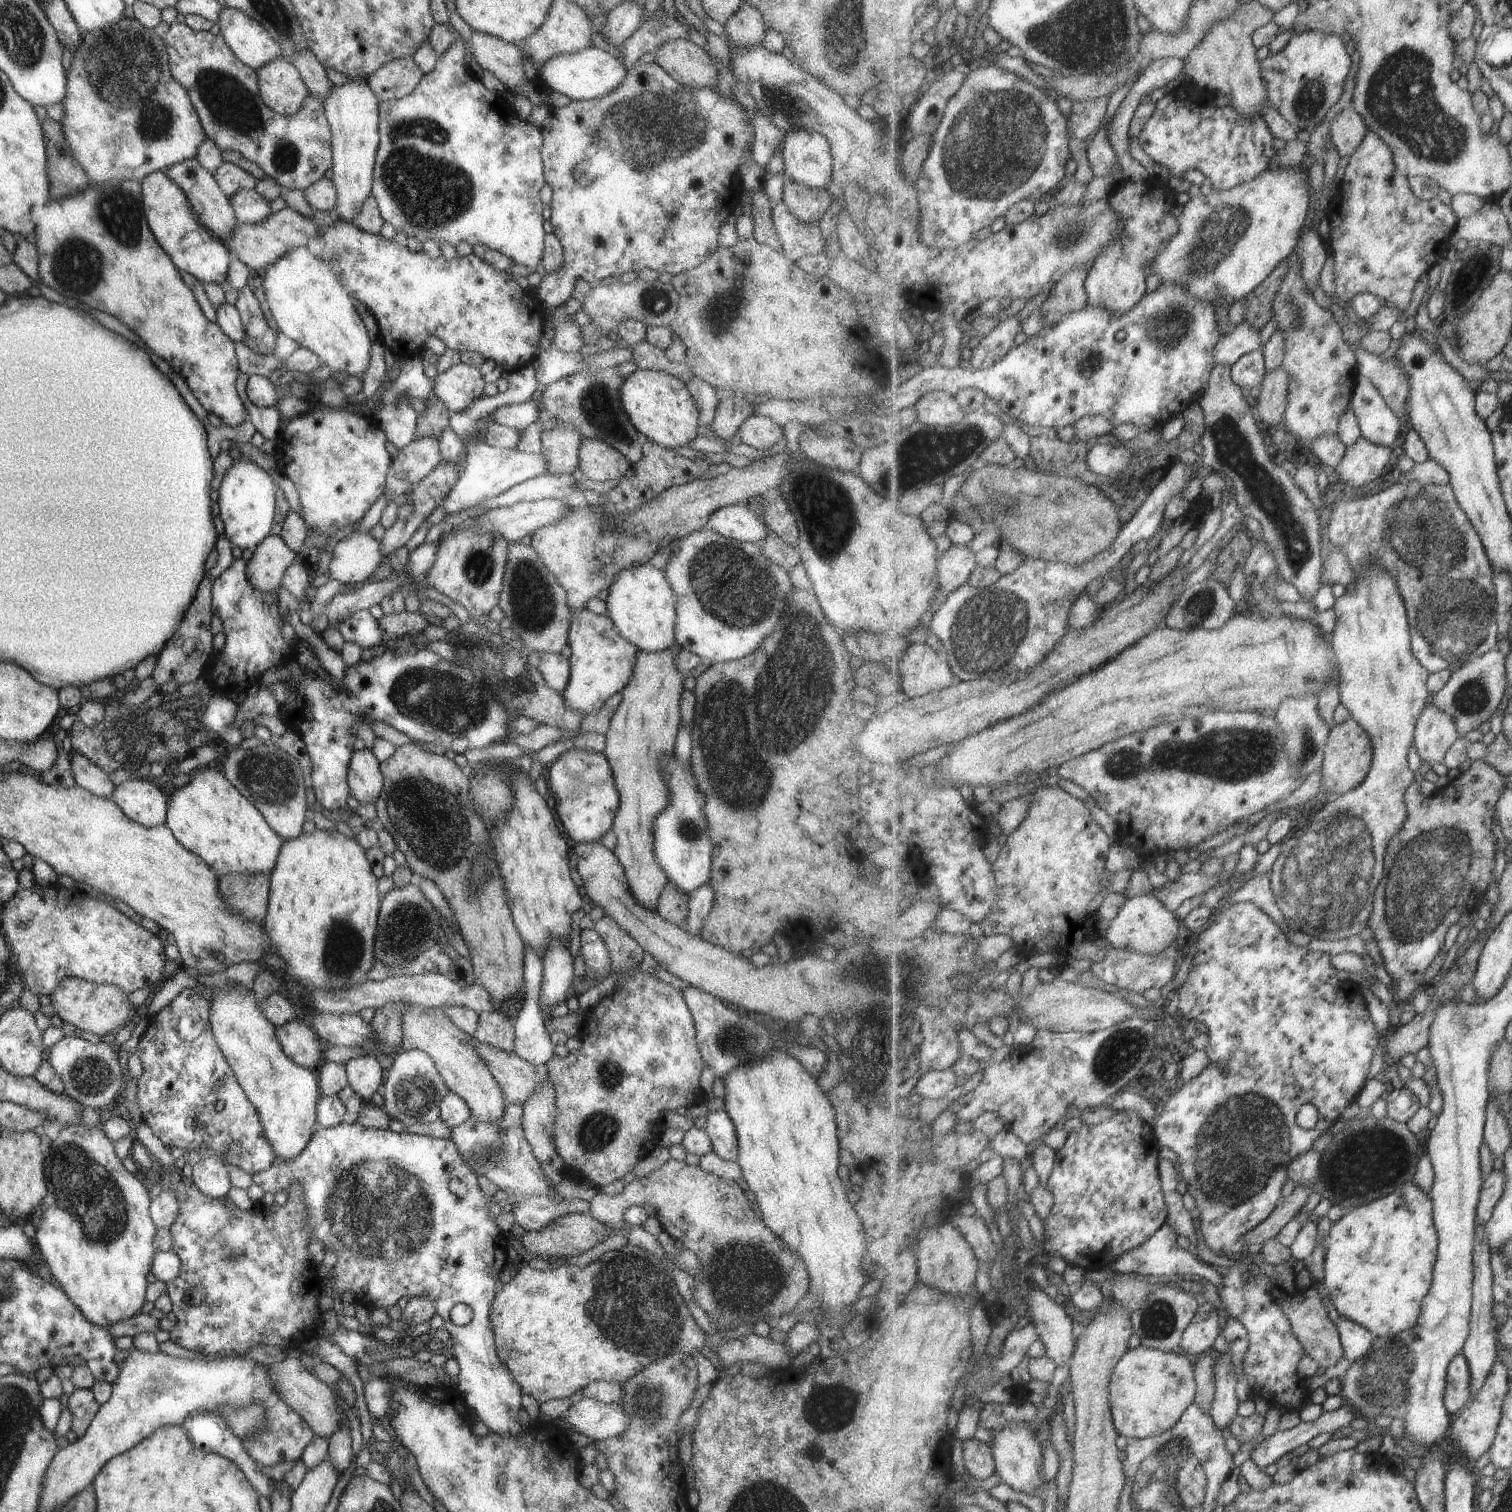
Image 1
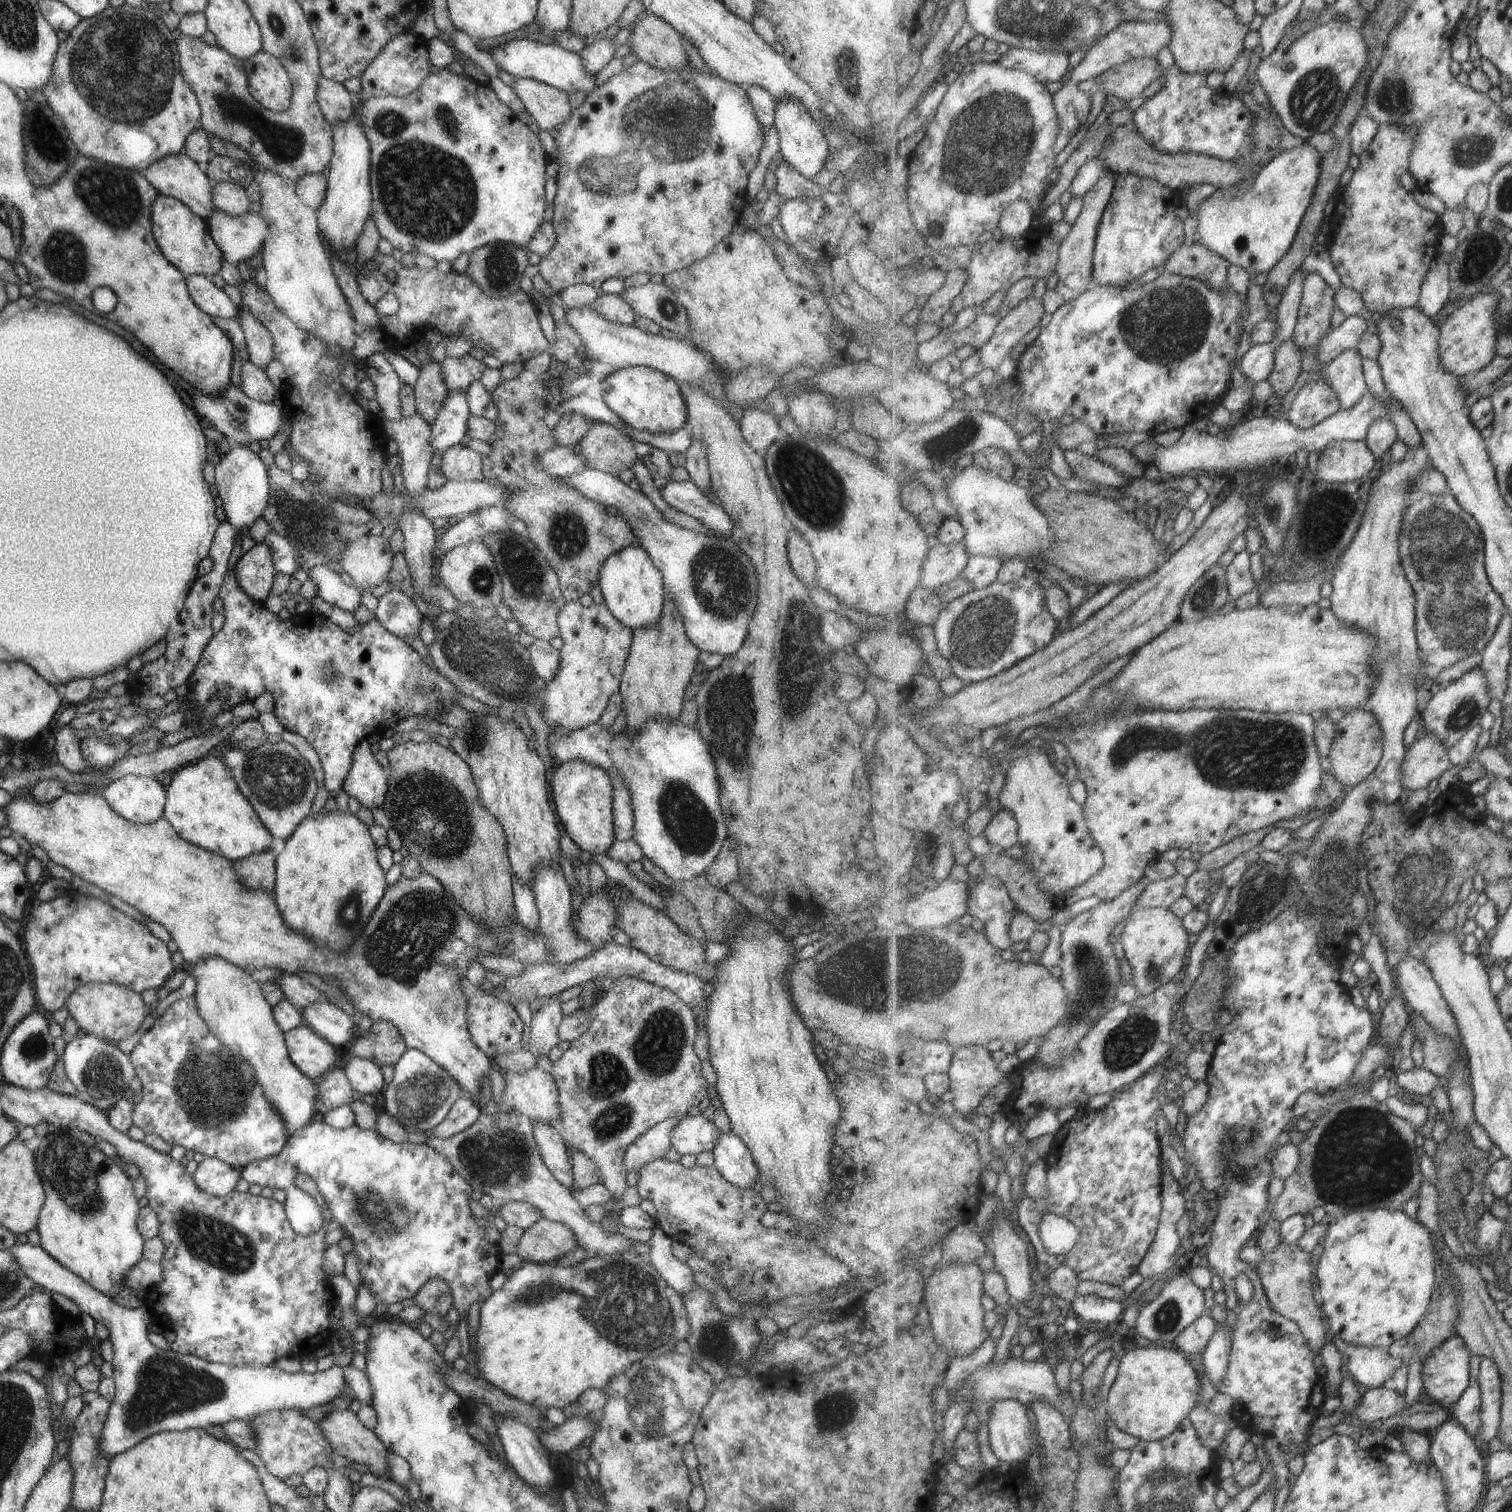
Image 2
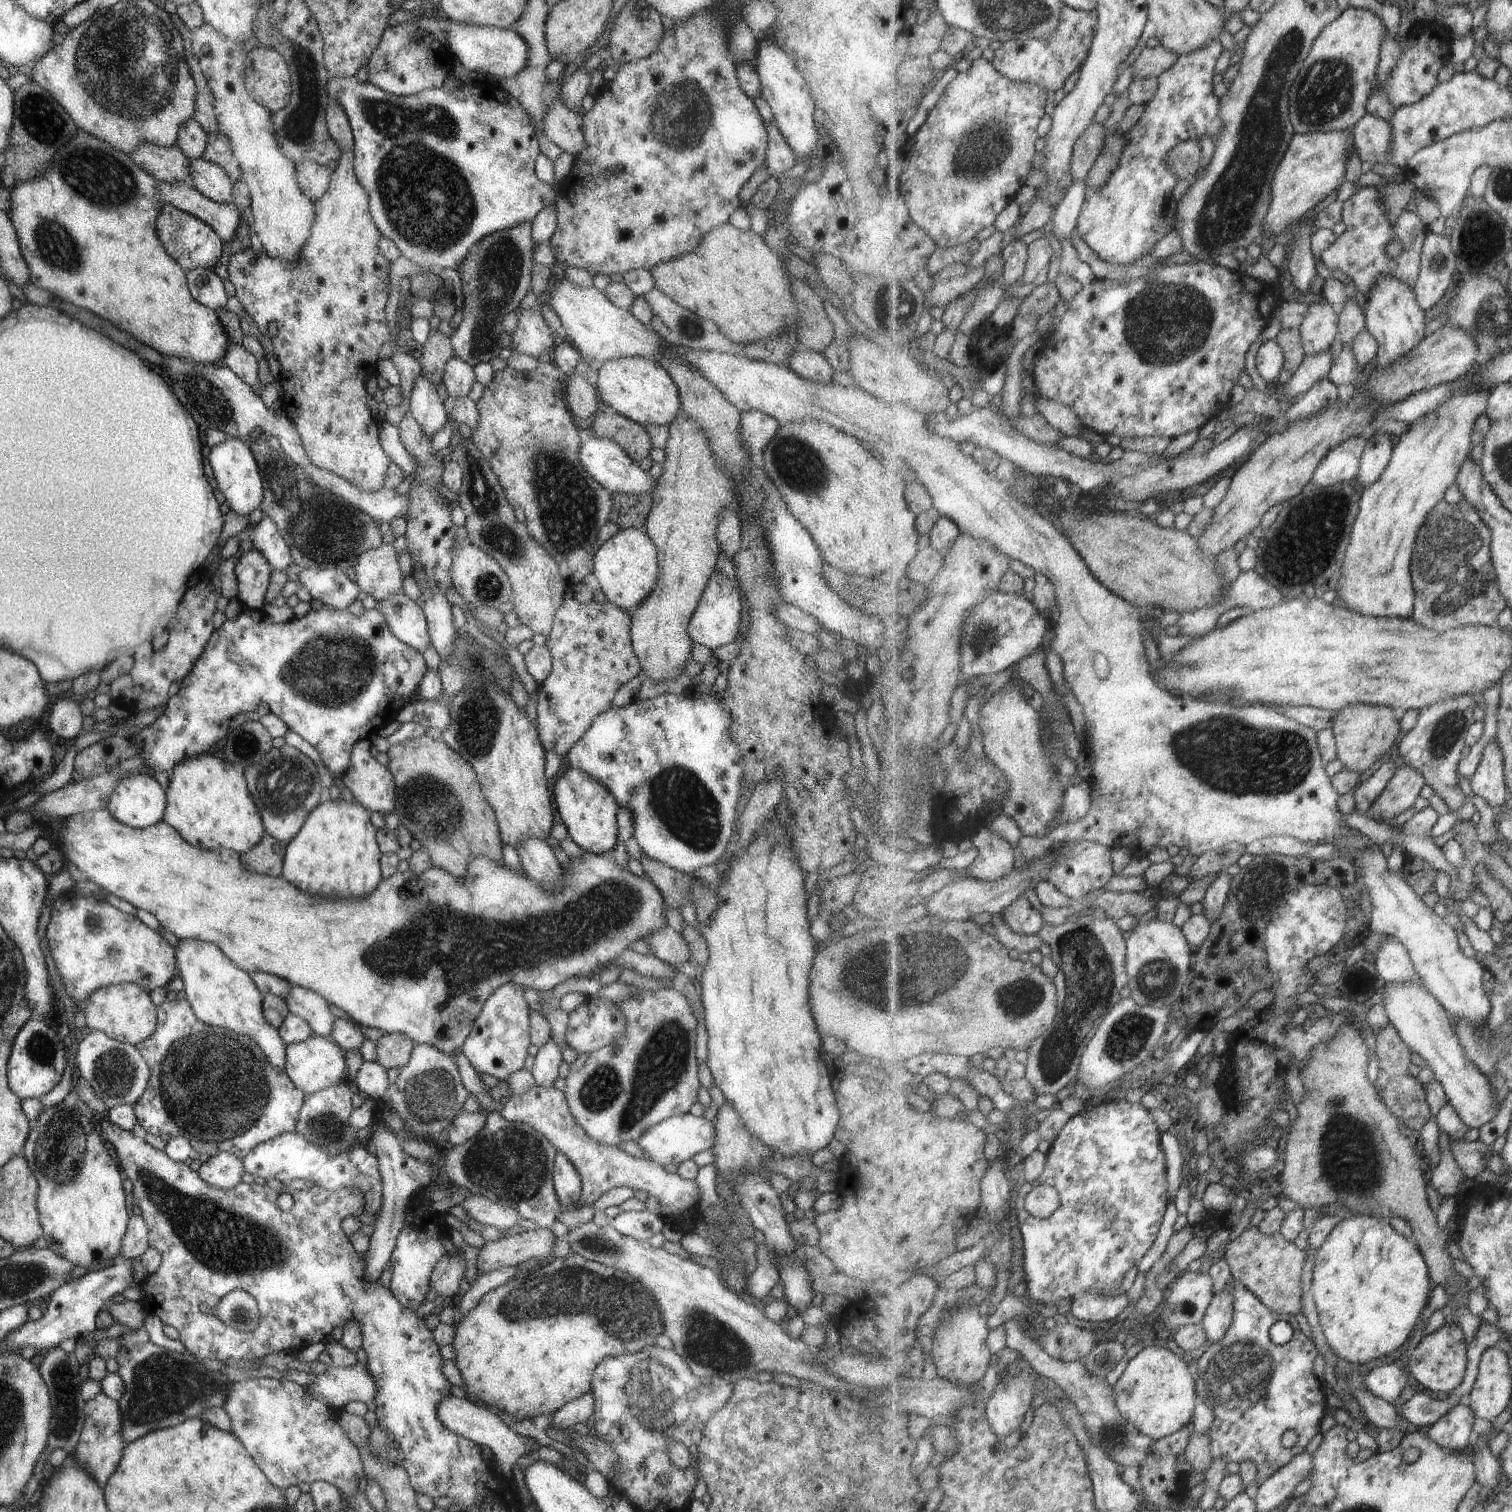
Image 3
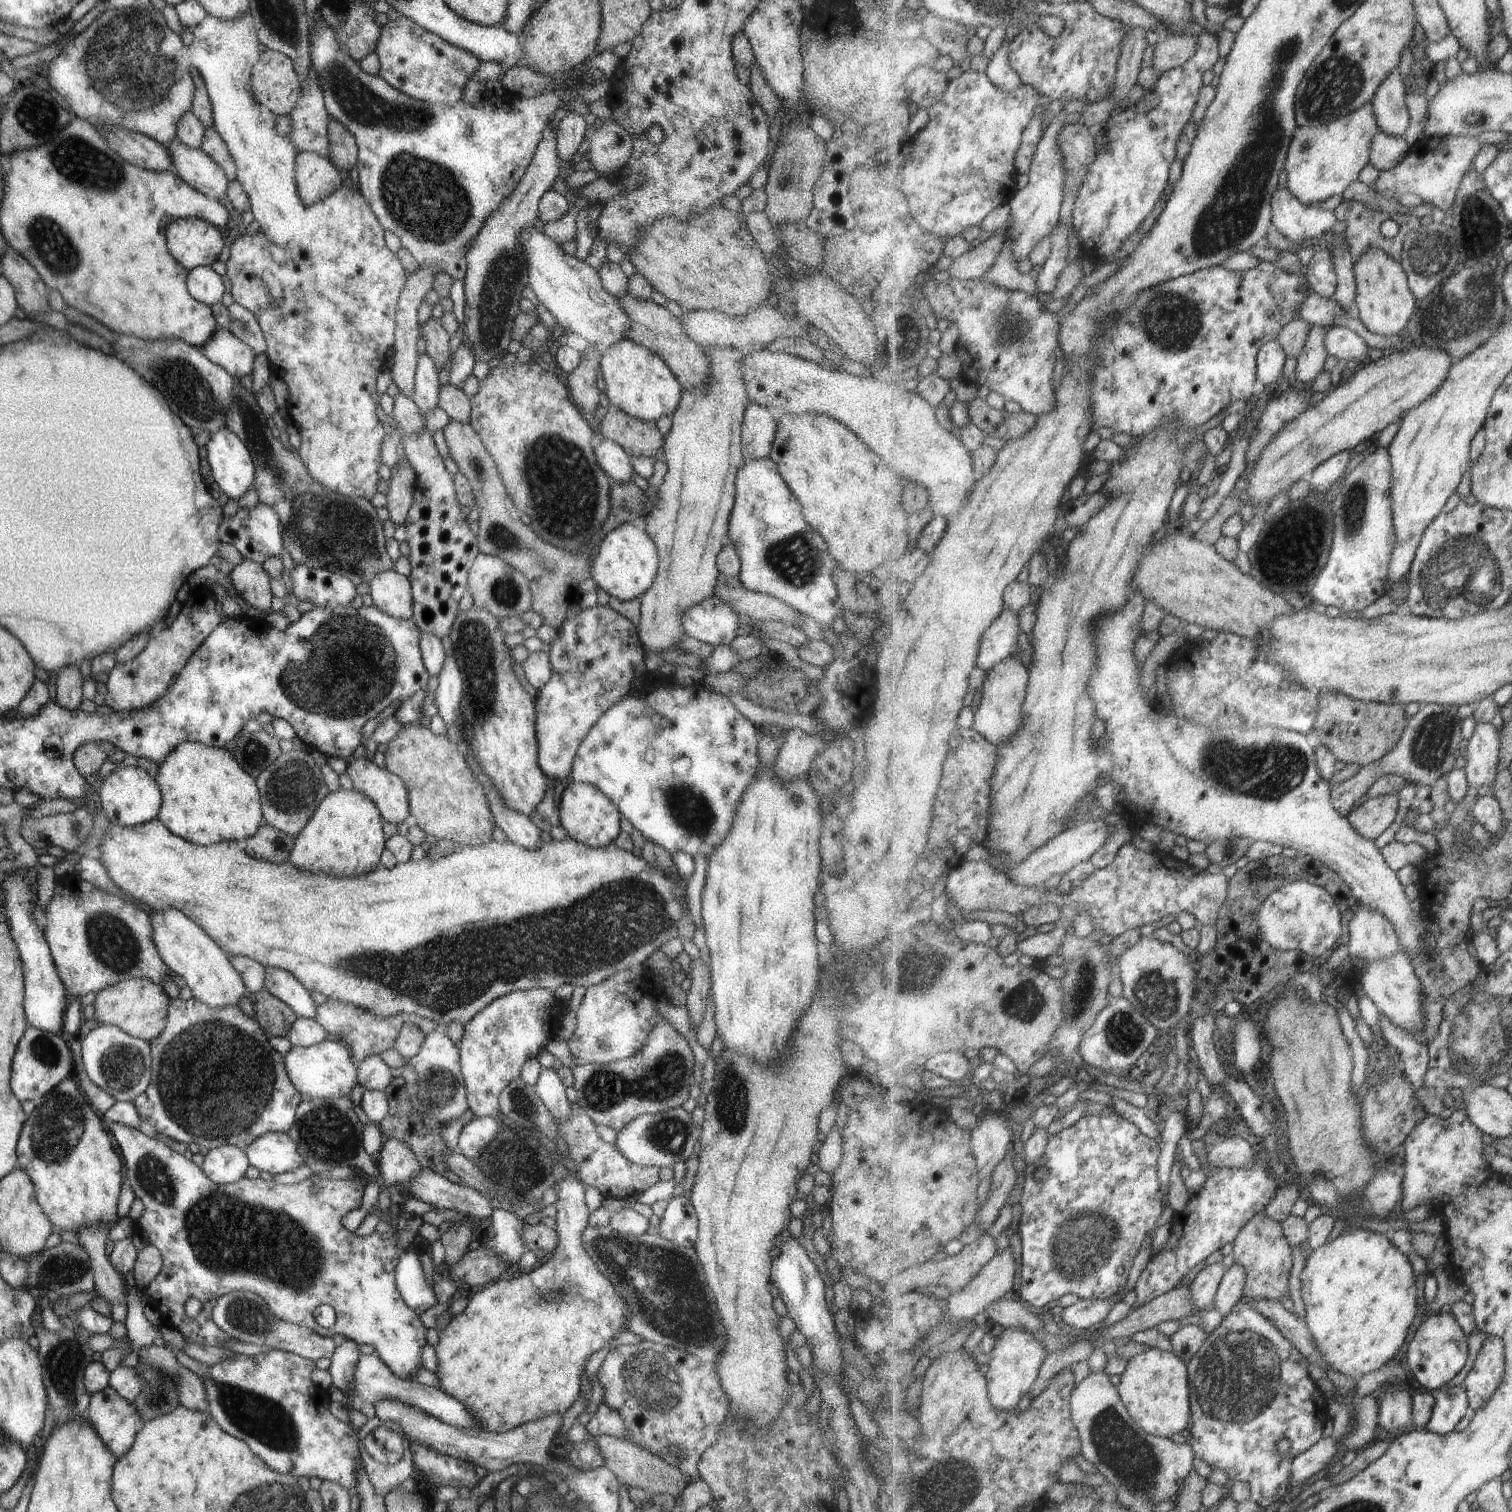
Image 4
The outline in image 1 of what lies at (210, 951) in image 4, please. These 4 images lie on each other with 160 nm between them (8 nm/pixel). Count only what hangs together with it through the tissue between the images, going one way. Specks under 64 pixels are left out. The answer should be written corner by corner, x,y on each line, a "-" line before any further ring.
238,986
225,990
211,987
211,990
212,999
209,999
210,1017
208,1019
217,1046
233,1071
247,1100
256,1108
263,1127
264,1138
271,1145
274,1156
283,1160
293,1158
305,1148
311,1133
319,1128
316,1123
315,1105
321,1094
315,1071
296,1065
283,1054
274,1033
274,1026
259,1011
260,1008
252,990
248,991

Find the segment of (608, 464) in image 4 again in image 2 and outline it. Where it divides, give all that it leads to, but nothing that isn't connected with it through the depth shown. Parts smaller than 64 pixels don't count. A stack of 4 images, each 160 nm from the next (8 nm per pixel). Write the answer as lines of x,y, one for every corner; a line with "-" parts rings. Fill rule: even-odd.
567,445
545,451
542,455
536,457
536,463
539,463
544,468
544,471
558,477
574,475
589,469
586,468
586,460
583,455
575,454
572,447
-
667,481
659,492
661,498
674,510
697,518
709,530
723,537
729,535
733,521
726,510
717,502
711,502
694,482

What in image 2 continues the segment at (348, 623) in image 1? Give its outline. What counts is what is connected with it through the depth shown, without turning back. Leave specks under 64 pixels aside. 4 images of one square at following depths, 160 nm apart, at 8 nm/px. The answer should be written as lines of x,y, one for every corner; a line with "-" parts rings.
315,565
304,571
303,577
309,577
317,586
316,596
339,610
353,612
360,604
357,586
347,585
341,580
339,570
332,565

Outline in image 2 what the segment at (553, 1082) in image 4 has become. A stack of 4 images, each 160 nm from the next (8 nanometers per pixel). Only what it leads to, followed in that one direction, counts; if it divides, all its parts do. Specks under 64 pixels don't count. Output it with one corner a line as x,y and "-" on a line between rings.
553,996
542,1005
537,1014
532,1014
529,1026
527,1050
536,1058
545,1057
559,1040
559,1023
562,1022
563,1009

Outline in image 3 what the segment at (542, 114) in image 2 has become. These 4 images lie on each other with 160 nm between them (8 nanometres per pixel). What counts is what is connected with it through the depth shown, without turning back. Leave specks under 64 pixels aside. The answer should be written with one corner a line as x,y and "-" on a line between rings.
556,98
546,107
543,117
543,134
551,140
562,152
576,155
586,147
586,140
582,131
581,113
571,111
562,101

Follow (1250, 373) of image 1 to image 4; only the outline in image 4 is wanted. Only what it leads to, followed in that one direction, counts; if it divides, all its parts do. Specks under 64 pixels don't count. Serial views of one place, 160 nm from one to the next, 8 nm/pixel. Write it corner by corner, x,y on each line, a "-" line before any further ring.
1278,340
1264,344
1258,354
1259,385
1274,385
1283,376
1287,357
1288,354

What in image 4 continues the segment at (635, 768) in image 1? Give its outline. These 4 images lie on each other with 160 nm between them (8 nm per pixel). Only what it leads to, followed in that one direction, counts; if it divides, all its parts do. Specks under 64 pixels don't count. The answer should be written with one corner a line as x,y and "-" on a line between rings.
704,347
703,349
710,364
708,382
700,385
699,388
682,391
677,408
672,412
672,423
662,442
667,471
655,490
658,501
644,518
646,522
644,531
655,543
658,556
653,582
639,596
640,616
636,631
645,651
653,649
660,653
663,649
674,648
676,640
685,635
681,626
683,611
700,600
712,596
719,573
716,569
716,556
725,544
728,518
734,505
734,478
737,469
743,463
740,451
740,428
748,401
746,387
738,368
742,365
741,358
744,354
731,347

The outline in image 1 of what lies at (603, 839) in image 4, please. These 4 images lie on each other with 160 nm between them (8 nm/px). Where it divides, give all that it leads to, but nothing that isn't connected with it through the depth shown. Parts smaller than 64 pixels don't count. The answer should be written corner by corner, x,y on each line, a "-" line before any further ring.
583,749
568,750
545,767
544,777
553,795
555,814
569,838
576,843
597,842
610,829
618,807
618,792
608,760
601,750
595,753

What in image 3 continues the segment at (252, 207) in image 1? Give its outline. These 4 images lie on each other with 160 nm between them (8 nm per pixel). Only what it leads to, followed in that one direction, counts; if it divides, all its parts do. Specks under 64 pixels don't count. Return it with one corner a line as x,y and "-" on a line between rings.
201,157
190,159
189,181
199,194
209,200
216,203
229,203
232,200
232,182
227,173

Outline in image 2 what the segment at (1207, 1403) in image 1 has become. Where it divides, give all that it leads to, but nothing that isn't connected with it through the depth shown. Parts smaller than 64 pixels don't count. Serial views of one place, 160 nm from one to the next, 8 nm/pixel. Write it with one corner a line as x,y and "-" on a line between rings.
1206,1405
1196,1406
1189,1416
1194,1424
1195,1430
1201,1437
1202,1443
1216,1451
1221,1448
1225,1436
1232,1428
1232,1421
1221,1415
1213,1415
1207,1410

